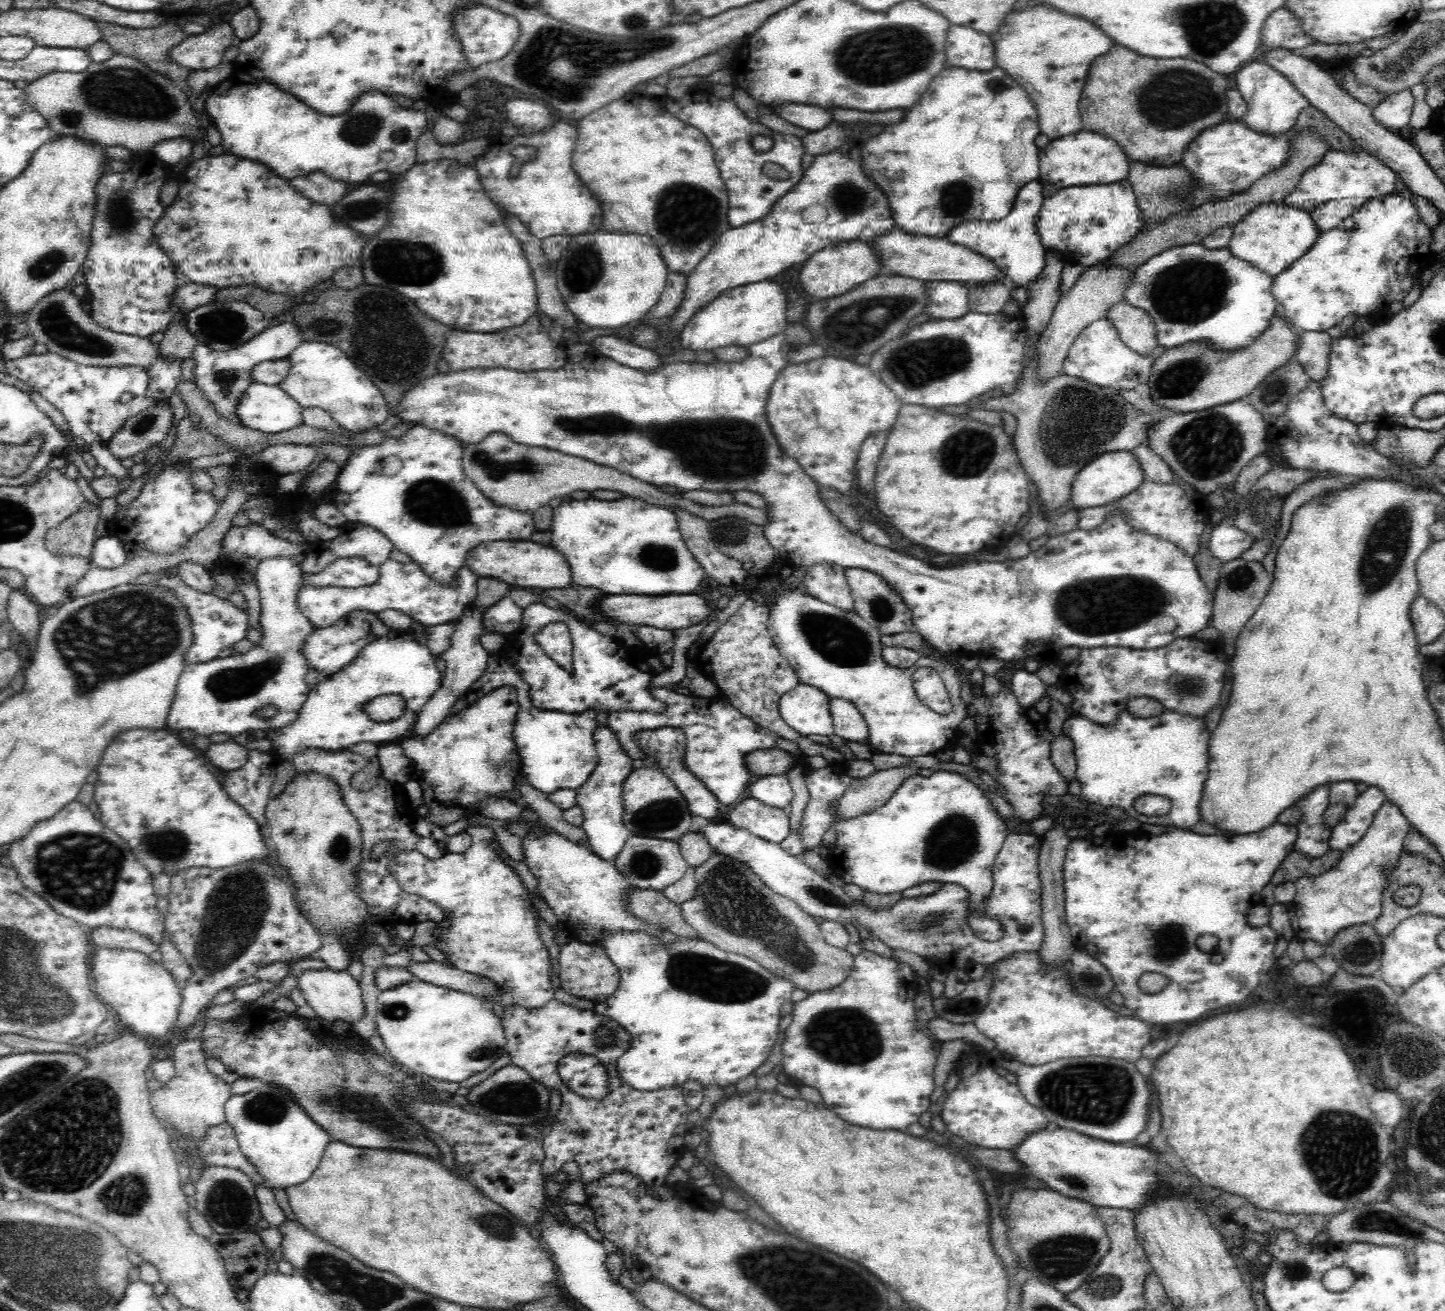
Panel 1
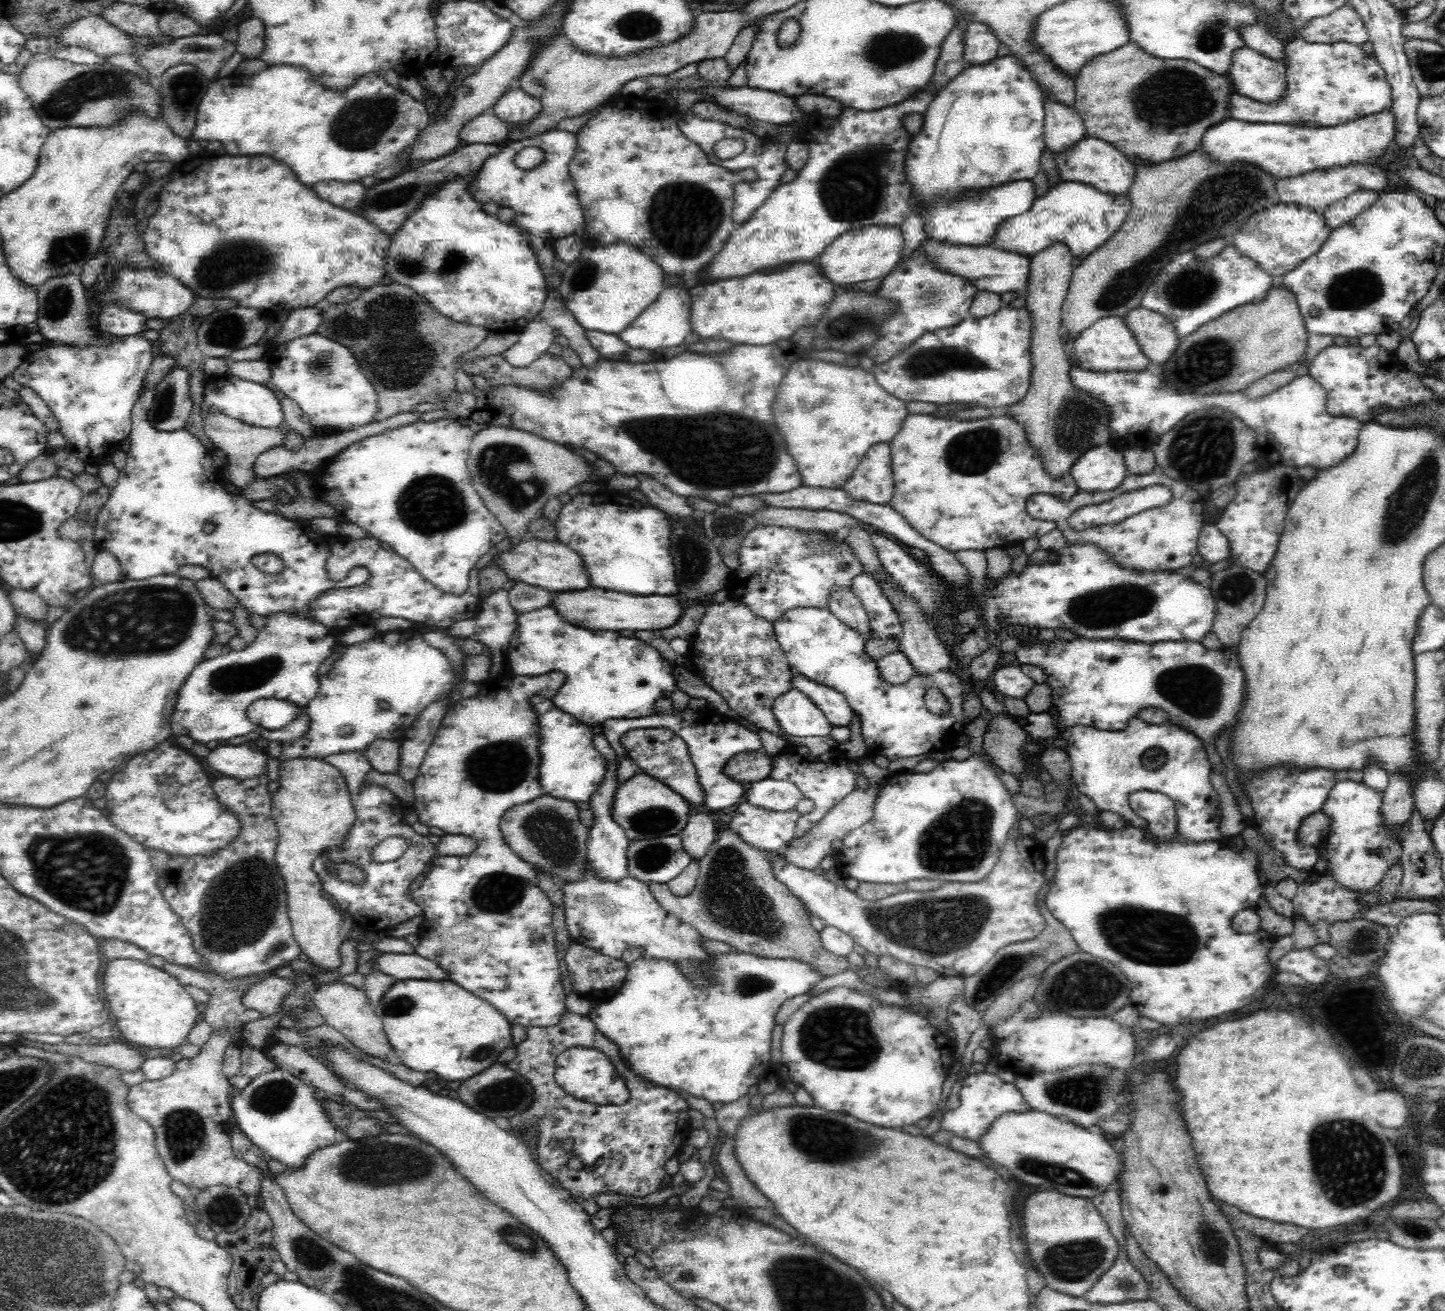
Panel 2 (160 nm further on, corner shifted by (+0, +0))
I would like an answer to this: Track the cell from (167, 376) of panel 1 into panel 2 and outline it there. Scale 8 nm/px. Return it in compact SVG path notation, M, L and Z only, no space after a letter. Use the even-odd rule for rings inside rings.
M154 389L139 393L131 410L131 433L124 447L126 465L119 470L116 484L112 486L102 508L99 508L92 528L92 540L97 551L115 556L121 567L122 579L145 580L154 576L178 575L179 570L188 565L204 567L210 573L209 579L222 583L249 615L266 618L278 613L303 614L303 617L310 618L310 605L321 593L357 587L368 580L368 570L363 566L354 568L345 579L328 572L329 548L324 538L312 531L307 519L292 520L279 511L263 511L254 505L255 502L231 491L228 482L218 475L217 467L213 465L213 451L201 444L191 432L166 433L158 430L149 421L153 400ZM206 522L216 526L212 534L203 532L202 526ZM256 557L277 557L284 564L283 570L274 575L261 572L254 566Z

